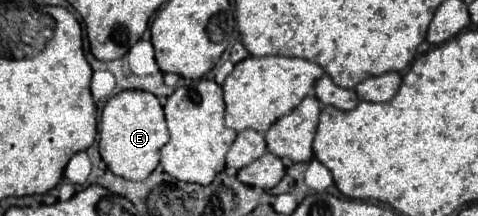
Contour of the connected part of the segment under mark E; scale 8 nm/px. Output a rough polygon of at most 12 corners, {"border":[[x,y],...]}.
{"border":[[120,91],[100,115],[100,157],[144,179],[168,141],[150,91]]}

